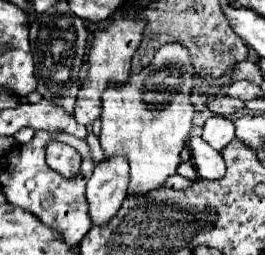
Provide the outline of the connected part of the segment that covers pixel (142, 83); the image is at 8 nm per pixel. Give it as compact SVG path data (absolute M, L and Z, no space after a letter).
M164 45L152 63L142 69L142 73L132 75L124 85L112 85L102 95L102 135L100 145L104 149L106 157L126 157L130 163L130 183L128 183L128 195L144 195L150 191L156 191L164 187L166 179L170 175L176 175L176 169L180 165L180 153L184 149L184 143L188 141L188 133L192 127L192 103L190 103L190 89L194 89L194 69L190 65L190 57L186 47L182 45Z

